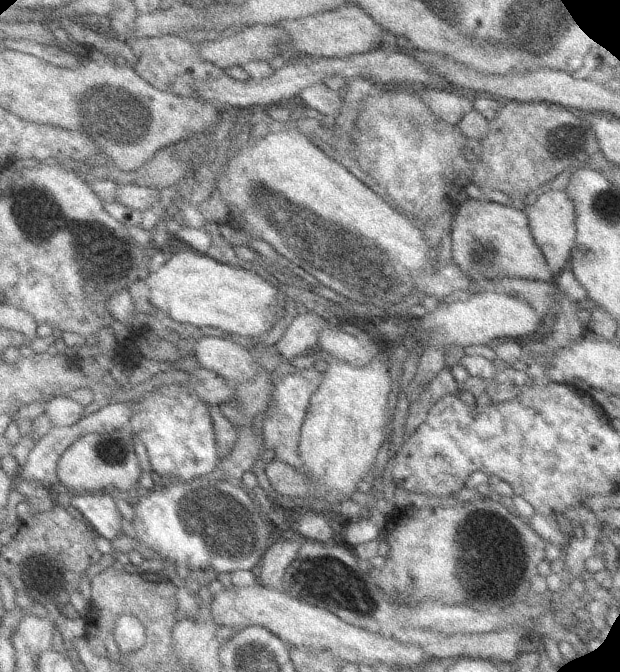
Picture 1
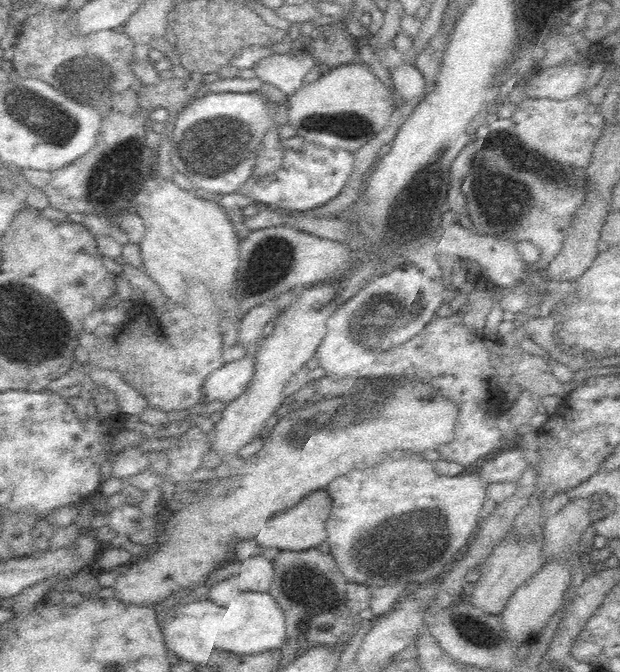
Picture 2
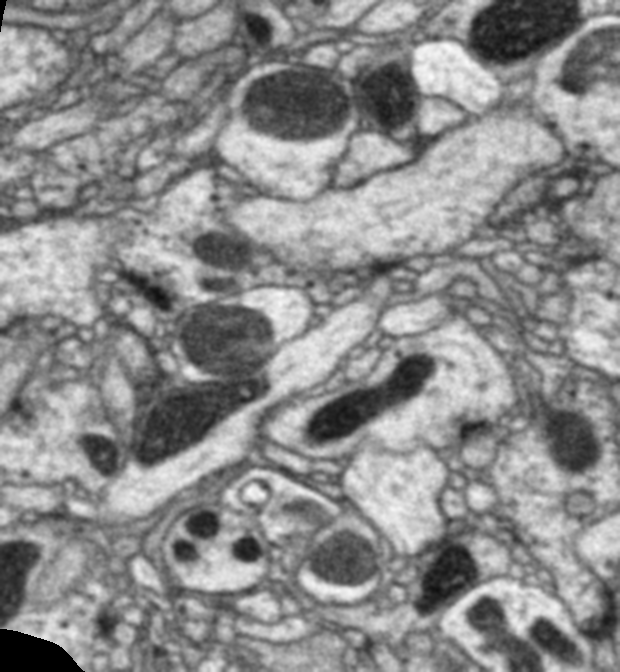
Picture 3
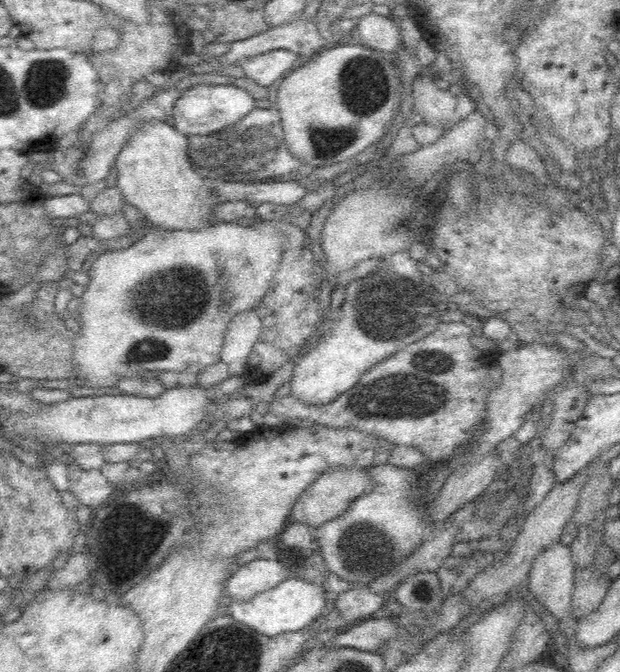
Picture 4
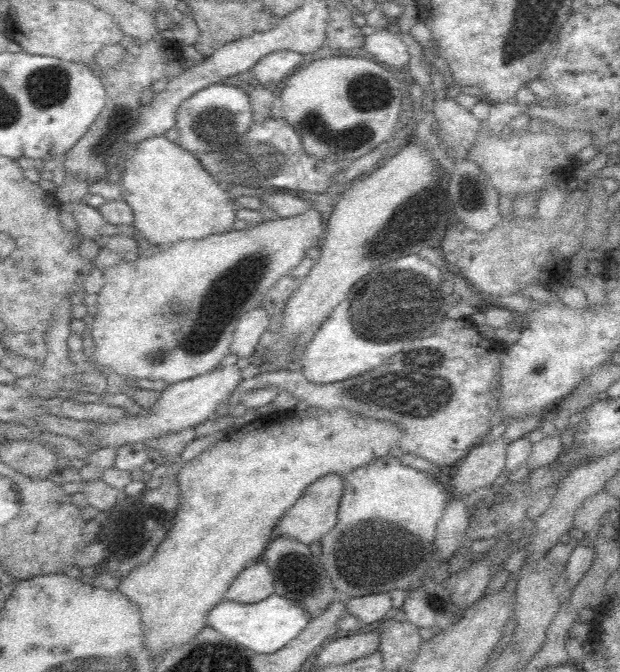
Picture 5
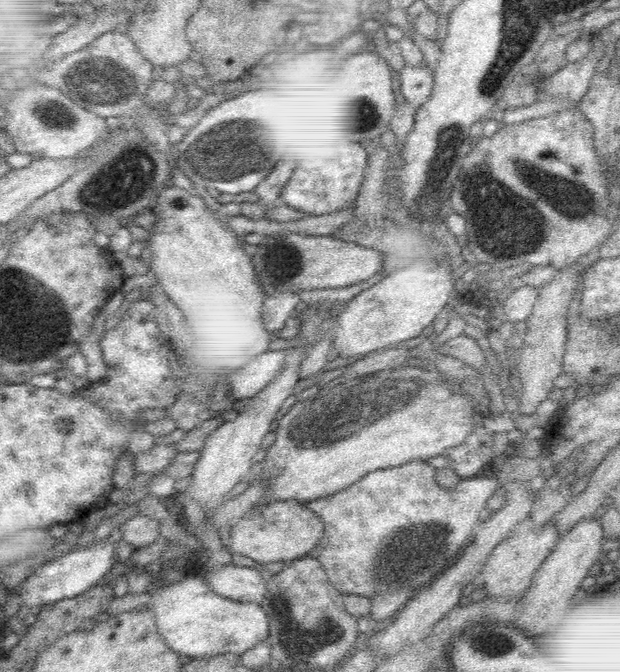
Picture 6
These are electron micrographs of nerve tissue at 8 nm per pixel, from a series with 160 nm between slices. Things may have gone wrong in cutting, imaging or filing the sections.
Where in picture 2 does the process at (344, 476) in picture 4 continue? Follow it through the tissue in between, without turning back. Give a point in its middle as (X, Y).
(303, 528)

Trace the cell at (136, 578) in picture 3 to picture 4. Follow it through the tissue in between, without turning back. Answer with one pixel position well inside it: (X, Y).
(380, 33)

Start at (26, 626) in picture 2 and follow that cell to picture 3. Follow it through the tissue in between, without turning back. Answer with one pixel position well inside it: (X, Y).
(619, 90)

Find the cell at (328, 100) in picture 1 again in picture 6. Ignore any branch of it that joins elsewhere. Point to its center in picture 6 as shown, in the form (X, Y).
(396, 530)

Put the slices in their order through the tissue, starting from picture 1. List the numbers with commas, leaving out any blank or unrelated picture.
1, 6, 2, 3, 5, 4

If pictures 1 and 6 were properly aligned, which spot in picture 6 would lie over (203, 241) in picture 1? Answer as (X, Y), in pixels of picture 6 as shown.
(456, 319)

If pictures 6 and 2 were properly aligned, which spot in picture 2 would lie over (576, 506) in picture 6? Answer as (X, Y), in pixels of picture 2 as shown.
(573, 504)

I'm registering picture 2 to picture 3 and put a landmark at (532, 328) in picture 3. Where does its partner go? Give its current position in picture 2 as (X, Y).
(94, 414)

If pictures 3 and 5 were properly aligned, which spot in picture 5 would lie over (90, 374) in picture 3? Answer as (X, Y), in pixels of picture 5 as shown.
(511, 238)

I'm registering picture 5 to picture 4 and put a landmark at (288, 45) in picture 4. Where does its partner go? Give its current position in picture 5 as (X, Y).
(290, 47)

